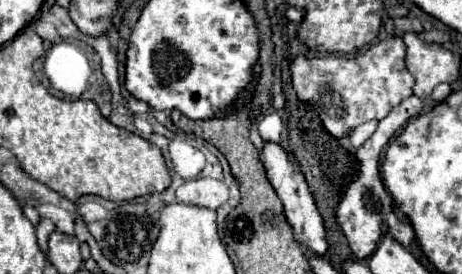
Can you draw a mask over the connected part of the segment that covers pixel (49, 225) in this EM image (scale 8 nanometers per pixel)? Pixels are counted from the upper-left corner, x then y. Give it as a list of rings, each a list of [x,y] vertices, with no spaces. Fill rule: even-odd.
[[[43,218],[36,226],[36,237],[39,248],[43,253],[48,251],[48,237],[55,231],[55,226],[51,220]]]

